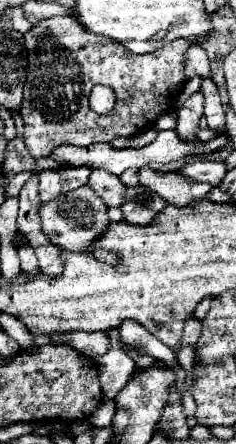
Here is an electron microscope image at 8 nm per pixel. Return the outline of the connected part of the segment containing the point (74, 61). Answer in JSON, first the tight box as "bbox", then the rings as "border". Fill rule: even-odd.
{"bbox":[20,18,192,158],"border":[[[50,18],[42,20],[36,26],[32,26],[30,32],[24,34],[26,48],[28,48],[28,78],[24,86],[24,102],[20,116],[24,120],[24,142],[28,152],[34,158],[50,156],[54,148],[62,144],[72,146],[90,146],[98,142],[110,142],[120,136],[134,136],[146,126],[152,126],[158,116],[174,112],[180,92],[184,90],[186,76],[184,76],[184,52],[192,42],[188,40],[174,40],[168,46],[162,46],[156,52],[150,54],[132,54],[130,50],[124,50],[124,46],[116,44],[109,37],[88,34],[76,18]],[[96,84],[110,86],[116,94],[116,106],[110,114],[96,114],[88,106],[90,90]]]}

